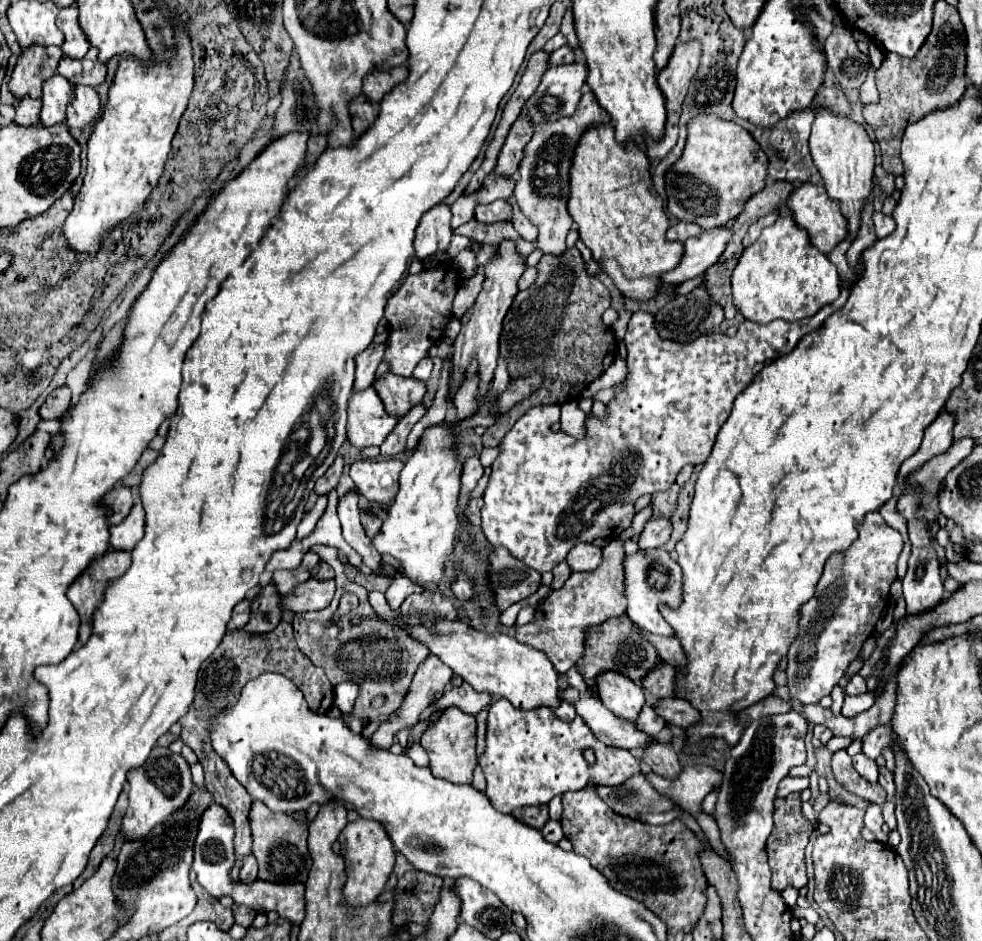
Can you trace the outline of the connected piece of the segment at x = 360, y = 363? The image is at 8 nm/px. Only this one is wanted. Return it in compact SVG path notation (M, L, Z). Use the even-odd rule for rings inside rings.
M370 344L364 352L356 356L356 380L354 380L354 392L362 392L364 388L370 388L374 382L374 372L382 360L384 344Z

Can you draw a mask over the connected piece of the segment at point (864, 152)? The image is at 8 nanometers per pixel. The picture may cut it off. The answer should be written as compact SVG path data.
M816 106L814 114L816 116L814 116L812 134L810 134L810 154L812 154L814 166L818 168L822 180L824 180L828 196L840 202L842 212L848 218L848 230L850 230L850 236L834 252L830 252L828 258L832 264L836 264L842 284L850 284L850 282L858 280L858 276L862 272L862 264L858 262L856 268L850 268L844 254L858 232L860 208L862 208L864 200L870 198L872 180L874 180L874 144L868 136L868 132L864 130L864 126L856 124L852 118L838 116L836 112L832 112L826 106Z

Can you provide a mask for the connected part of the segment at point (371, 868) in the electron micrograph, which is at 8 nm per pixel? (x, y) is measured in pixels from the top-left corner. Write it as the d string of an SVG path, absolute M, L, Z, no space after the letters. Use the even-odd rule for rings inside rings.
M356 820L348 822L346 828L340 832L340 848L342 858L346 860L346 884L342 888L344 904L348 908L360 908L372 904L378 894L382 894L384 884L394 868L394 846L384 832L384 826L376 820Z

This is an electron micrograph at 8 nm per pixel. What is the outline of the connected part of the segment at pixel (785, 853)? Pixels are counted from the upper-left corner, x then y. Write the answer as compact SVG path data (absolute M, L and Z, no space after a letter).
M794 792L786 798L778 798L774 802L774 830L766 840L766 852L768 852L768 864L772 870L772 886L776 890L784 890L788 886L802 888L806 886L806 862L804 862L804 848L810 840L814 826L802 816L800 812L800 794Z

